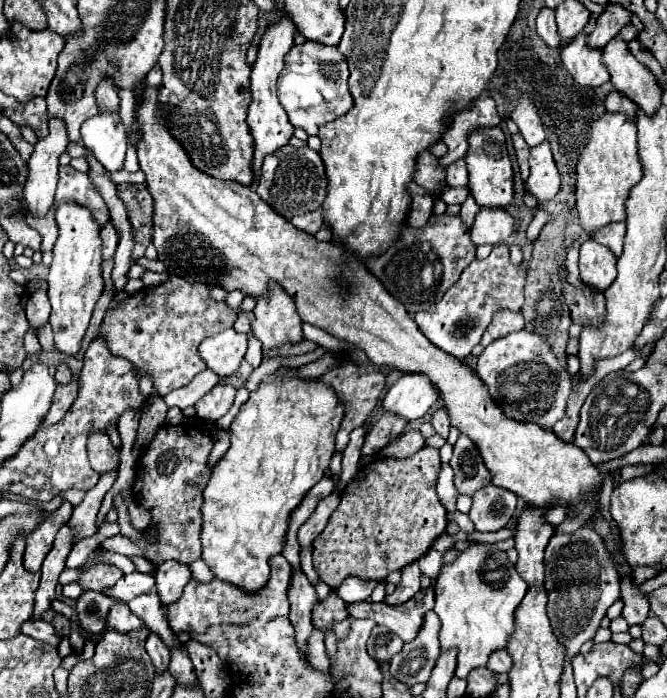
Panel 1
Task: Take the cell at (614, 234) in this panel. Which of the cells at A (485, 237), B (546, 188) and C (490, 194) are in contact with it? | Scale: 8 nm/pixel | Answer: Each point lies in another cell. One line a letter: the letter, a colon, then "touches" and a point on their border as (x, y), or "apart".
A: apart
B: apart
C: apart

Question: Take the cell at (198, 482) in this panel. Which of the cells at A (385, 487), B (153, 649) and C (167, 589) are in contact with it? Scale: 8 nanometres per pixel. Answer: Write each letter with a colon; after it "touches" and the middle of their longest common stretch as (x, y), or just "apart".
A: apart
B: apart
C: touches (172, 560)

